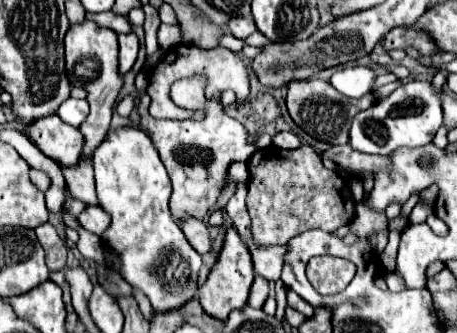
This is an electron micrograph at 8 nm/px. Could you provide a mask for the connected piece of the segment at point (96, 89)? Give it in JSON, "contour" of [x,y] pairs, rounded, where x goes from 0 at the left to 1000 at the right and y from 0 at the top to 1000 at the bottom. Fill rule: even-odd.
{"contour":[[[186,57],[182,69],[155,75],[147,105],[142,105],[142,177],[147,177],[147,219],[164,219],[177,243],[182,261],[190,267],[190,303],[199,315],[199,339],[190,357],[177,369],[177,399],[186,411],[186,447],[182,471],[199,471],[199,459],[221,435],[221,423],[234,405],[239,369],[243,369],[243,339],[247,315],[256,297],[256,279],[269,255],[269,237],[256,207],[256,105],[243,87],[217,81],[208,63]],[[208,219],[208,225],[204,225]]]}

